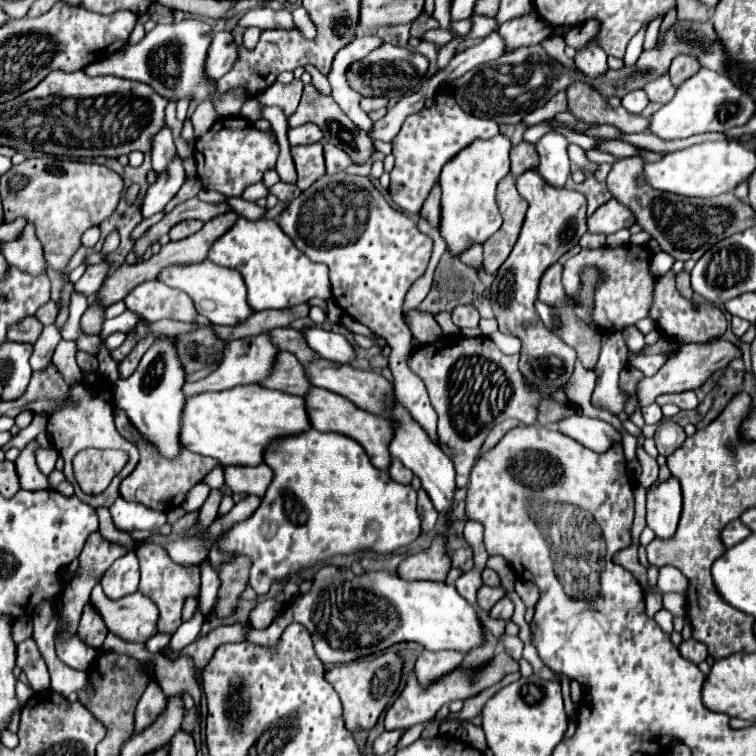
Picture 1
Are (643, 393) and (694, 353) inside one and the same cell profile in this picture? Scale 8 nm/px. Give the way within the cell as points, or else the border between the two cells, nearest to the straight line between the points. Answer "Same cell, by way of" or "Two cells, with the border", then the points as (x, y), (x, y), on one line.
Same cell, by way of (663, 386)

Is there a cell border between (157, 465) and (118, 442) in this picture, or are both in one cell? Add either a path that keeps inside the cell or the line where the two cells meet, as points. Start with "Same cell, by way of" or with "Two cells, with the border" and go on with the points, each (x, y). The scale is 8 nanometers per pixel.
Two cells, with the border (116, 426), (120, 435), (131, 441), (139, 451), (139, 461), (136, 468), (120, 483), (119, 492), (121, 496)

